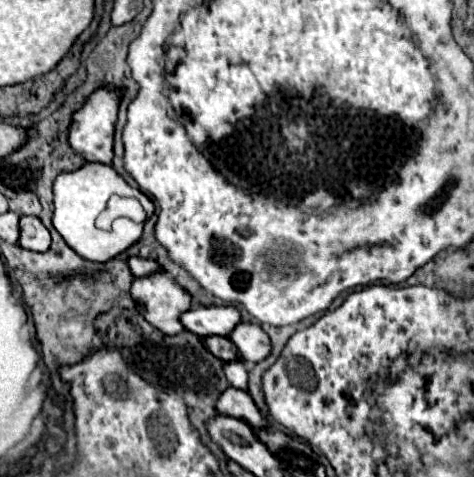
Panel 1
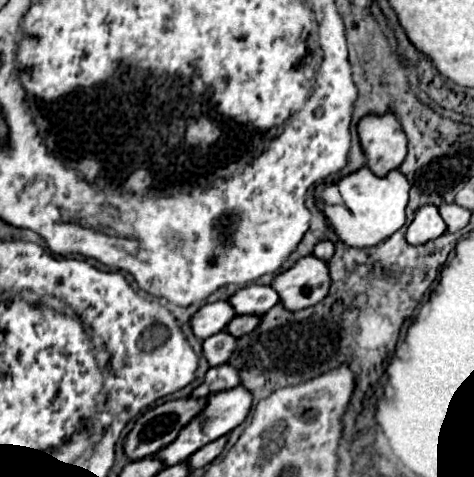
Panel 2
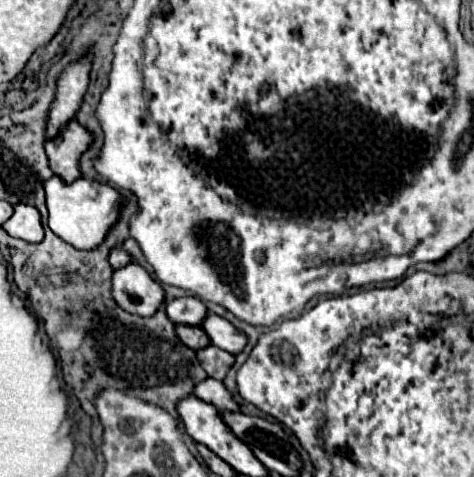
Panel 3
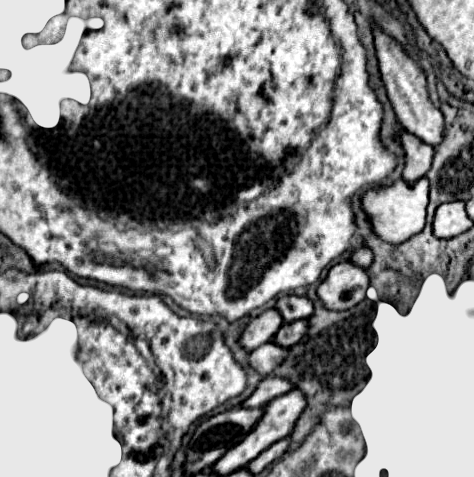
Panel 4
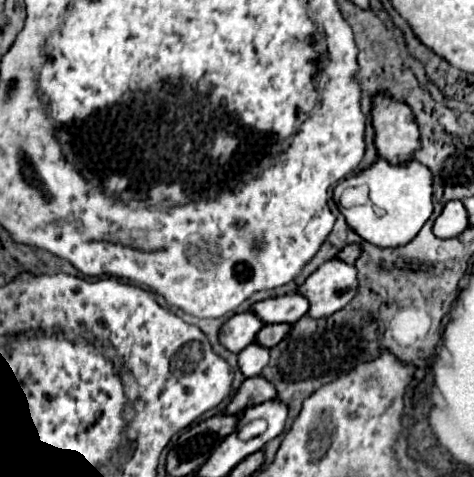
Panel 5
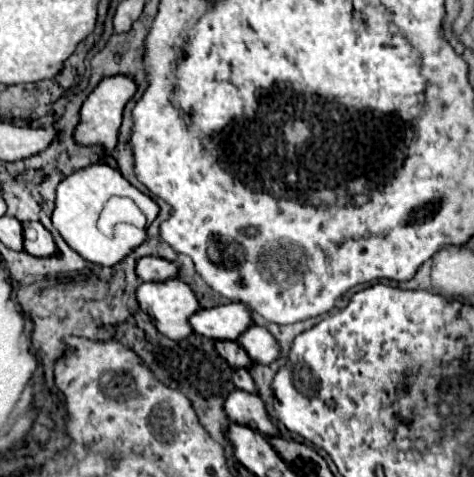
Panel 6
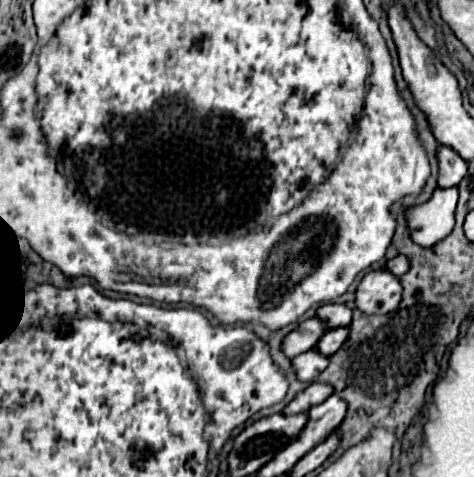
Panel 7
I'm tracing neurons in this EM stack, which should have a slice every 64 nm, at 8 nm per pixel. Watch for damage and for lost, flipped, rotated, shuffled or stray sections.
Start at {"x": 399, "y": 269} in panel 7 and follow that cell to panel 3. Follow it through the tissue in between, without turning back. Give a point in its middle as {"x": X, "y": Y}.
{"x": 116, "y": 258}

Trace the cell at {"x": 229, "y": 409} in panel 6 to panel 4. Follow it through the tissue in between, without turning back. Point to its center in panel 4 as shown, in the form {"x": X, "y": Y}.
{"x": 271, "y": 388}

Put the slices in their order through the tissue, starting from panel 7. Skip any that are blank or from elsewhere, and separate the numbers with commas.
7, 4, 3, 2, 5, 1, 6

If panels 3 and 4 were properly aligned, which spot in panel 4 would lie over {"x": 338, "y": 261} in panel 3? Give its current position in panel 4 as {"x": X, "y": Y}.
{"x": 135, "y": 261}

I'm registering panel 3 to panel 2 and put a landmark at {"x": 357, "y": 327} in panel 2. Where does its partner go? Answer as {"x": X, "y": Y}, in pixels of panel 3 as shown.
{"x": 87, "y": 334}

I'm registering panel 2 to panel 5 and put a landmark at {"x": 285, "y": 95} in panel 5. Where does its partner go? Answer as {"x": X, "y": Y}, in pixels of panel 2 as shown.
{"x": 267, "y": 90}

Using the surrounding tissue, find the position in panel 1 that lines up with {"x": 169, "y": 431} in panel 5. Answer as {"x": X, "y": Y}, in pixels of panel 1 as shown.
{"x": 314, "y": 439}

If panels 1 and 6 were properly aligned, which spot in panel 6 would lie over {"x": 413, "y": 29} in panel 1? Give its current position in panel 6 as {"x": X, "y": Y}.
{"x": 413, "y": 29}

